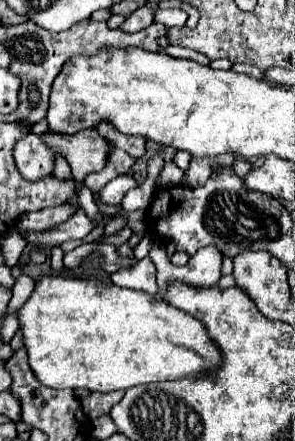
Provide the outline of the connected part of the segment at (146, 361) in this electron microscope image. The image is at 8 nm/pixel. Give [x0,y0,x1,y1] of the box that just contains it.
[18,275,220,393]

